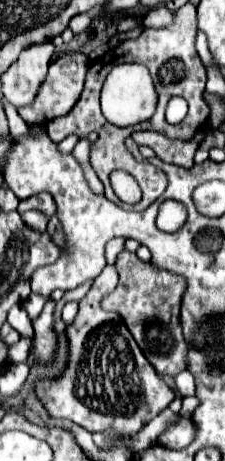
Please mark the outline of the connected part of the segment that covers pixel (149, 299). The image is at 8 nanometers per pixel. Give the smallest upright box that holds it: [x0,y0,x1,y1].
[103,251,187,377]

